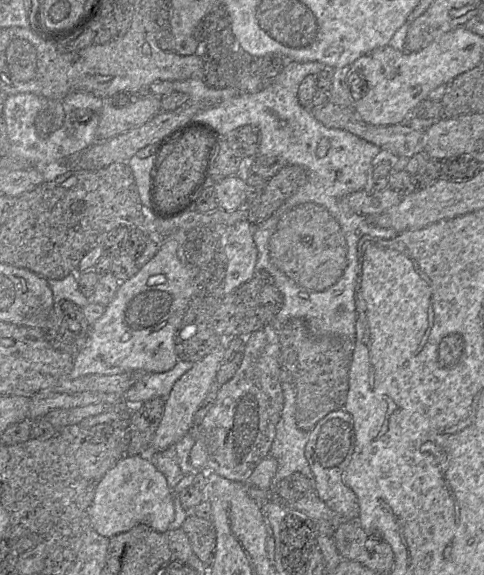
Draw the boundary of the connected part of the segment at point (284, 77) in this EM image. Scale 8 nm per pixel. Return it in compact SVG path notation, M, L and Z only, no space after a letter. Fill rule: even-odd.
M316 61L288 62L278 76L257 93L240 92L237 87L209 88L199 78L174 81L173 87L187 94L191 103L214 104L191 119L211 124L224 136L238 127L256 126L261 133L258 155L276 156L287 165L298 165L306 171L306 183L272 216L253 225L257 249L255 269L269 272L283 295L283 306L274 318L278 334L287 321L302 319L313 335L348 338L354 350L357 244L363 236L389 240L398 232L373 225L366 216L352 210L346 200L349 194L367 188L373 168L371 162L381 149L346 130L324 126L298 101L302 80L327 67L330 66ZM322 138L329 140L330 147L327 154L319 158L316 148ZM339 306L344 307L343 314L339 313Z

